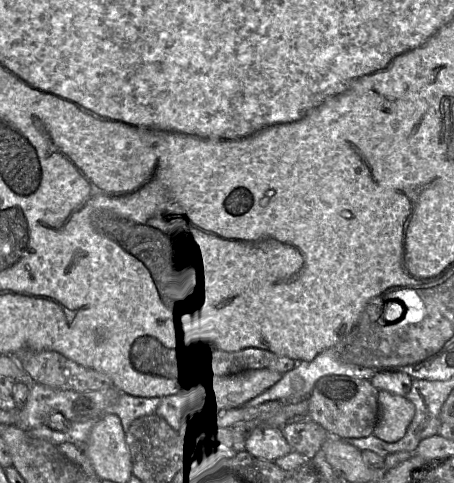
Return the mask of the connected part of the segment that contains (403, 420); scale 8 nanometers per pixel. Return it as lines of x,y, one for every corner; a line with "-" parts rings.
379,390
380,418
373,434
386,442
397,442
406,433
415,415
415,406
404,396

